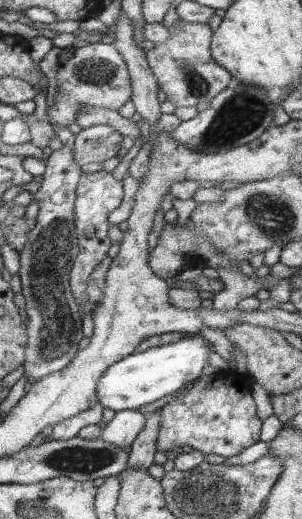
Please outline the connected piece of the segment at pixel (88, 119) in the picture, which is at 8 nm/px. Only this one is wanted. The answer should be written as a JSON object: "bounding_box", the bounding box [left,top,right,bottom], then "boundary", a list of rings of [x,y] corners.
{"bounding_box":[77,109,139,139],"boundary":[[[87,109],[77,117],[77,125],[81,129],[89,129],[89,127],[95,127],[95,125],[113,127],[117,133],[129,135],[131,139],[139,133],[137,123],[131,123],[129,119],[123,119],[121,115],[117,115],[117,111],[111,111],[111,109]]]}

